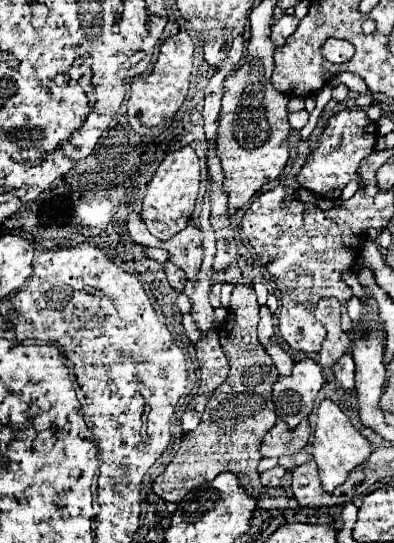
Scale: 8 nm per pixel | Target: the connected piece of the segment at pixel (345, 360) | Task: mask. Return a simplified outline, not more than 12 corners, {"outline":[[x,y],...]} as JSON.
{"outline":[[344,354],[332,366],[334,378],[352,394],[354,360]]}

